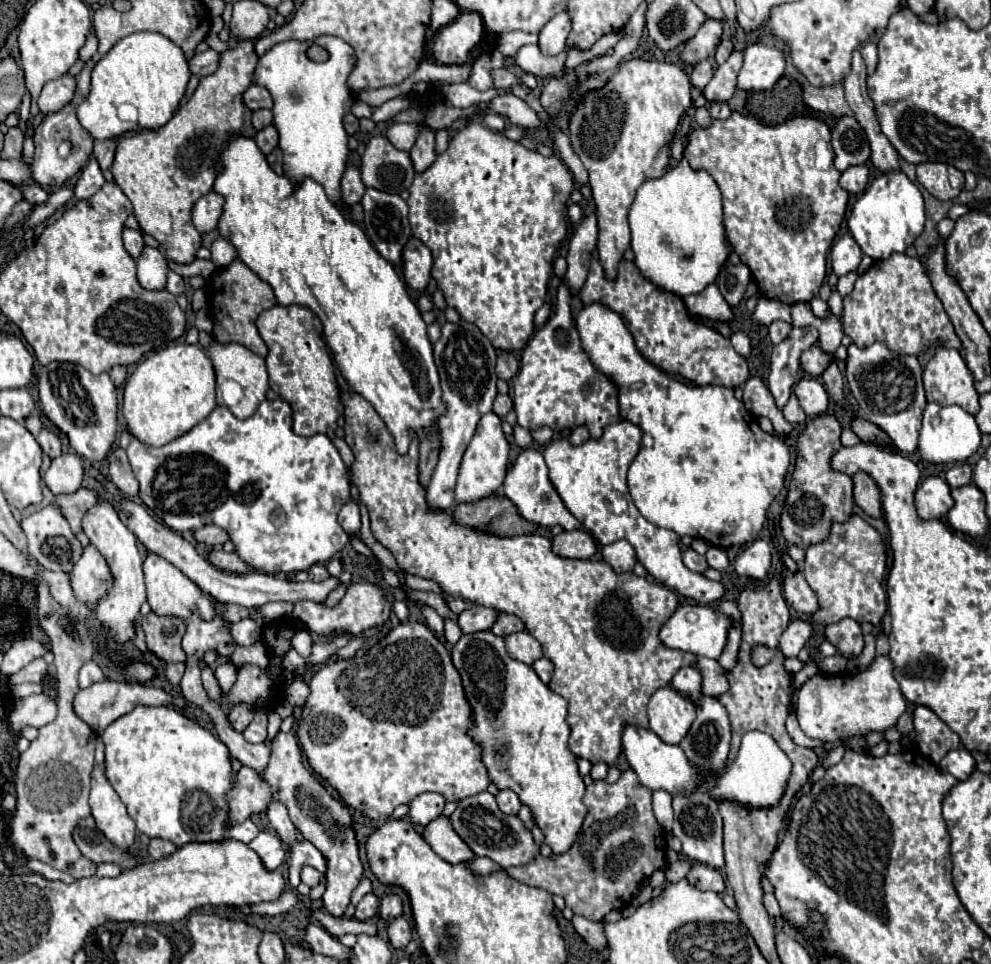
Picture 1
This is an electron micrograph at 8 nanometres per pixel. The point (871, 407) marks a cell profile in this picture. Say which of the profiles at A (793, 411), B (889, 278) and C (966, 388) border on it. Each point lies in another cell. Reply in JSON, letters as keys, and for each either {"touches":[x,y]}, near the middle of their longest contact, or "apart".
{"A":"apart","B":{"touches":[886,346]},"C":{"touches":[923,386]}}

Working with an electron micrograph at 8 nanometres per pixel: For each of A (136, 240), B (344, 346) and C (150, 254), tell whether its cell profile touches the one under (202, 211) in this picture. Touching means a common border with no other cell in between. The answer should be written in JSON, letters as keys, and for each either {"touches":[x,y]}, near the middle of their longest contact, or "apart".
{"A":"apart","B":{"touches":[223,206]},"C":"apart"}

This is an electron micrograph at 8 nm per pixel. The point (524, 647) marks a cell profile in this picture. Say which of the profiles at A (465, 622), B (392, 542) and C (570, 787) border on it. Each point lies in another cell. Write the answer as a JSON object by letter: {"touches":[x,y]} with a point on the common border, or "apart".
{"A":"apart","B":{"touches":[536,640]},"C":{"touches":[512,657]}}

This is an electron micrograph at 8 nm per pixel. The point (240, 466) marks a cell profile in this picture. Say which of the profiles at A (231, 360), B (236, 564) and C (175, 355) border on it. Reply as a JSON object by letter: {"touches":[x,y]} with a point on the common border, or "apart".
{"A":{"touches":[245,418]},"B":{"touches":[242,559]},"C":{"touches":[175,438]}}

